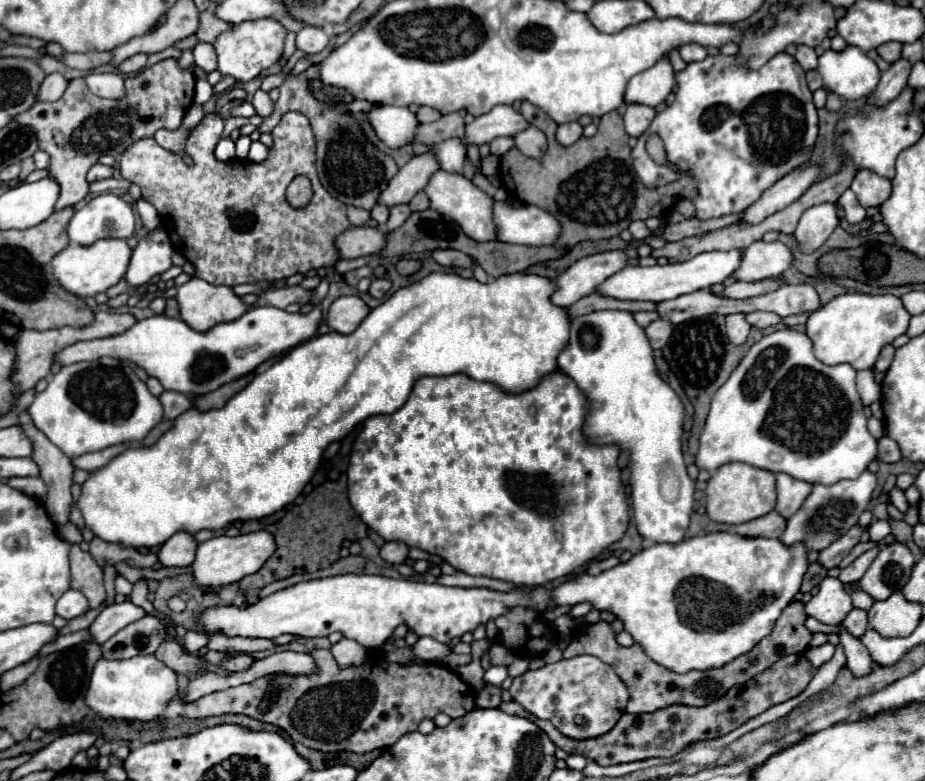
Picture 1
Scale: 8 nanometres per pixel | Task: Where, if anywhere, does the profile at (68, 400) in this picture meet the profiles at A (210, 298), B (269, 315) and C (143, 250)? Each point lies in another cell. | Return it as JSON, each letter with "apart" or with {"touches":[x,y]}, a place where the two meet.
{"A":"apart","B":{"touches":[101,358]},"C":"apart"}

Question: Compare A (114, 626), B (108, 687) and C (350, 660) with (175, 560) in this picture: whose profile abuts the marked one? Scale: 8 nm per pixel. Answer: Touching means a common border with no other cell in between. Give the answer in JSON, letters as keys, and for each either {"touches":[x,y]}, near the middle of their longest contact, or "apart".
{"A":"apart","B":"apart","C":"apart"}

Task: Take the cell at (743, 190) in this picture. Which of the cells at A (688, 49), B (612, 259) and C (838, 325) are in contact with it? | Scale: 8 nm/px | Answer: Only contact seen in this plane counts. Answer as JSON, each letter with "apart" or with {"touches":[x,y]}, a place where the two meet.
{"A":{"touches":[699,60]},"B":"apart","C":"apart"}

